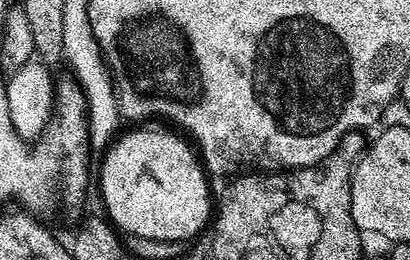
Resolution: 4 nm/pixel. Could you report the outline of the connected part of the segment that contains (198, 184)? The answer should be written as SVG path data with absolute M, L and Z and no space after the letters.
M136 126L133 127L136 128L133 132L126 133L125 131L103 153L104 161L100 164L100 192L104 195L105 208L103 211L107 219L121 233L129 232L140 240L157 240L160 244L172 244L175 240L188 242L201 235L209 227L210 217L214 212L214 200L208 197L207 178L209 177L193 145L183 135L167 127L164 127L165 129L152 127L156 126Z

